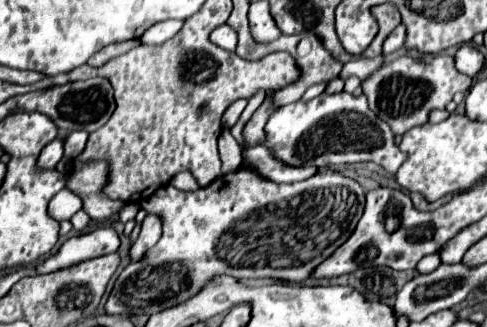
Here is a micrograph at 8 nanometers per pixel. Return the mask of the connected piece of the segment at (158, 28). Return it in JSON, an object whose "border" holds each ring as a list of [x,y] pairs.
{"border":[[[165,20],[165,22],[159,22],[159,24],[151,26],[141,36],[141,42],[143,44],[163,44],[163,42],[171,40],[181,30],[181,26],[183,26],[181,20]]]}

